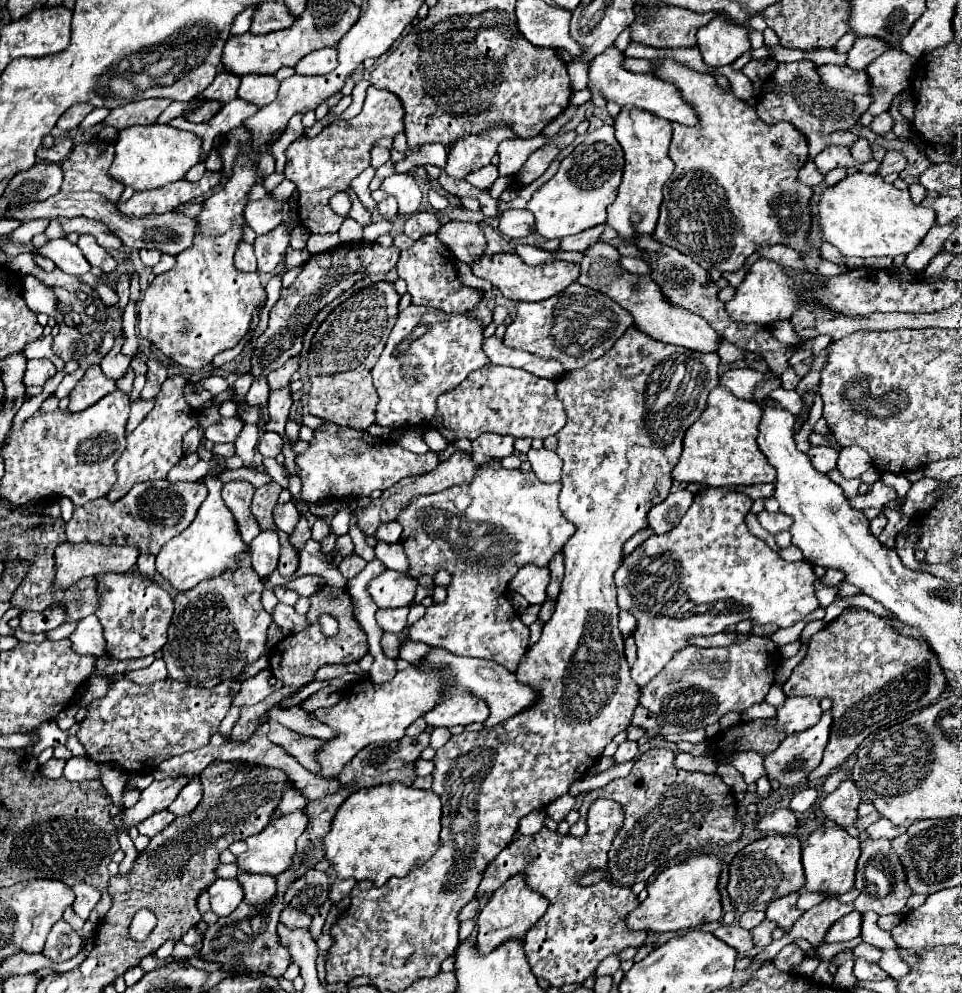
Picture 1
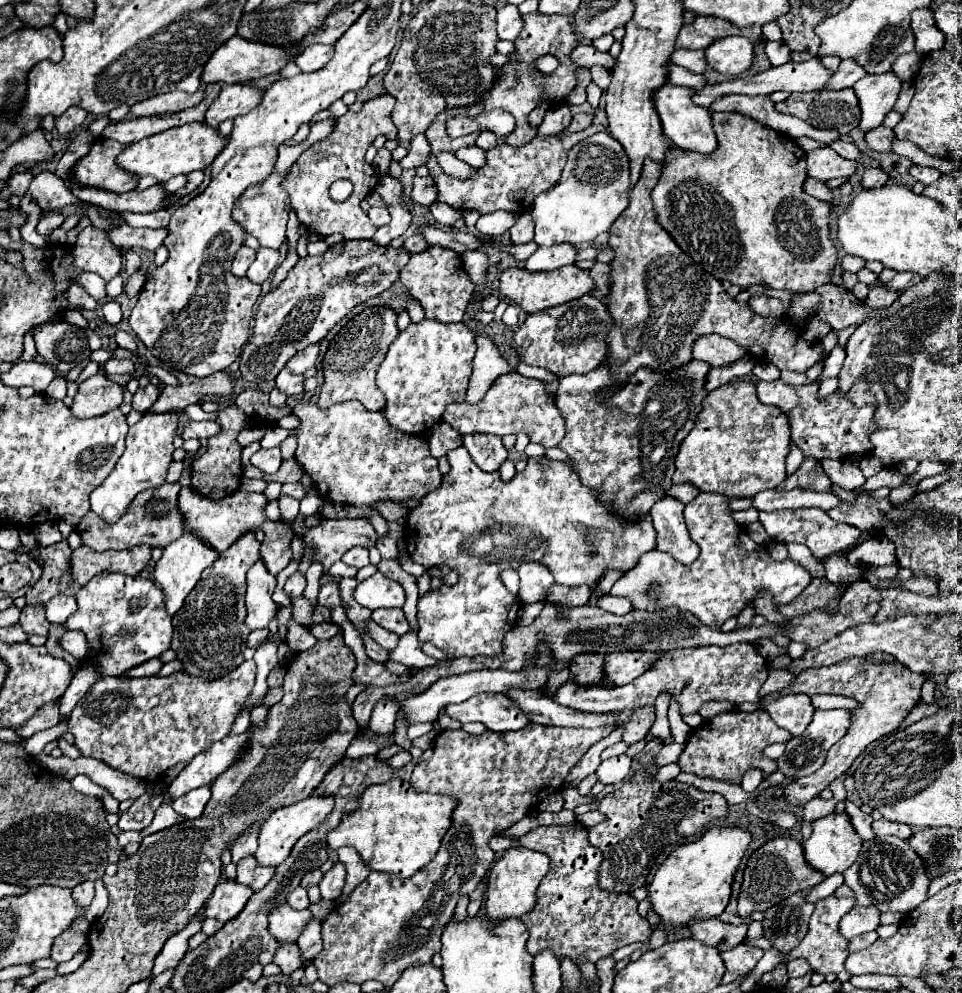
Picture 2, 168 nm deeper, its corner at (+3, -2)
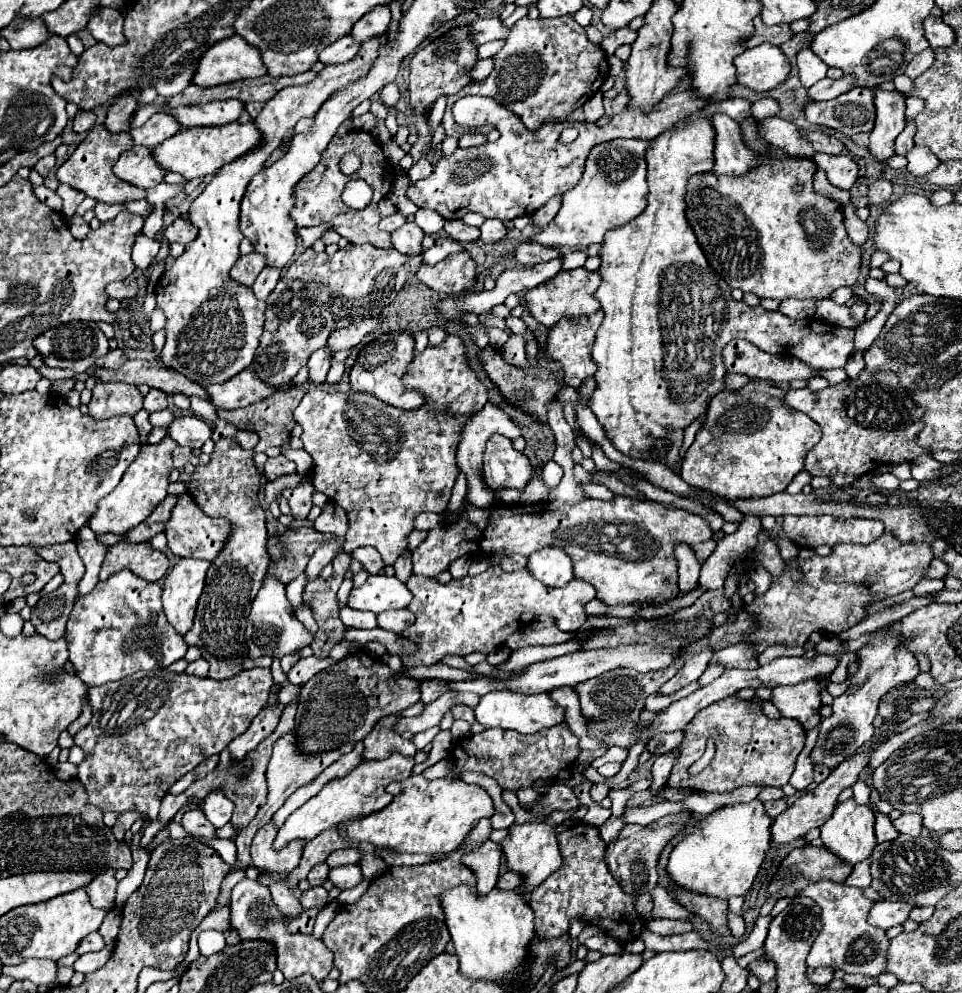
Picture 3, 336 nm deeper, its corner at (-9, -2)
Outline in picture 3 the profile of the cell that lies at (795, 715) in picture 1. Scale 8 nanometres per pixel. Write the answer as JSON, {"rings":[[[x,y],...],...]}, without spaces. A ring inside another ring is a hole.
{"rings":[[[806,679],[792,687],[776,687],[770,699],[782,713],[782,717],[796,719],[804,729],[812,729],[820,723],[820,687],[816,679]]]}

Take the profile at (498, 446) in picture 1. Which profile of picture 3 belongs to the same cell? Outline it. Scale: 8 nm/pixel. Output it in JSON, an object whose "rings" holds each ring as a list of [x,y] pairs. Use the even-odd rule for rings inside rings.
{"rings":[[[492,435],[484,451],[484,483],[496,491],[512,487],[524,491],[534,477],[534,465],[526,455],[512,449],[512,441]]]}

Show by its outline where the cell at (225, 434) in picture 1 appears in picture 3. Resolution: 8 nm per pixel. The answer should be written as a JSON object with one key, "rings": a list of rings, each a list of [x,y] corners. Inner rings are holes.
{"rings":[[[186,415],[186,417],[176,417],[168,425],[166,435],[174,439],[178,445],[200,449],[206,443],[206,439],[212,437],[212,427],[196,415]]]}

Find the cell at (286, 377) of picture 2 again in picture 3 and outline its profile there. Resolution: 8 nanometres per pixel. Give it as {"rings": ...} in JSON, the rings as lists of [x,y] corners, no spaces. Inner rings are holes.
{"rings":[[[320,347],[318,351],[312,353],[312,357],[308,361],[310,381],[312,383],[324,383],[326,381],[326,375],[328,375],[328,369],[330,369],[330,361],[332,361],[332,355],[330,355],[328,347]]]}

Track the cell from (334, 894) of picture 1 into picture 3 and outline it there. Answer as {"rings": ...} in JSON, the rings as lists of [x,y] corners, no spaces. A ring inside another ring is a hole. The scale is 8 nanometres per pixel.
{"rings":[[[358,865],[334,867],[334,869],[330,869],[330,881],[338,889],[350,889],[350,887],[356,887],[362,881],[362,871],[360,871]]]}

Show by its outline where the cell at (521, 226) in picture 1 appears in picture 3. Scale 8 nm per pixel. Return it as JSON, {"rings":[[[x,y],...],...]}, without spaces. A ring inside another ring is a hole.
{"rings":[[[486,219],[484,225],[480,227],[480,239],[484,243],[498,243],[506,237],[506,233],[508,233],[506,227],[498,219]]]}

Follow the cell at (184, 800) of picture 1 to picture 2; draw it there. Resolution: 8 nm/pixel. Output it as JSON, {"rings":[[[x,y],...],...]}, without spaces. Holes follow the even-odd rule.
{"rings":[[[204,785],[204,787],[192,789],[192,791],[188,791],[186,795],[178,797],[178,799],[172,803],[172,809],[174,809],[180,817],[184,817],[184,819],[194,819],[194,817],[202,815],[204,805],[206,805],[208,799],[210,799],[210,789]]]}

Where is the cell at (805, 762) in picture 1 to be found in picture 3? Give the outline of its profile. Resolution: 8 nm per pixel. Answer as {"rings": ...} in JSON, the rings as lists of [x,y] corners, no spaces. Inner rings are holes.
{"rings":[[[886,627],[878,629],[870,643],[856,651],[858,669],[854,675],[848,675],[848,689],[832,701],[832,717],[820,723],[822,731],[818,735],[816,747],[812,749],[812,761],[824,763],[826,767],[836,767],[840,761],[850,757],[858,747],[862,747],[876,729],[872,729],[872,721],[878,713],[880,699],[894,687],[912,681],[918,675],[918,661],[914,653],[902,643],[902,637],[896,631],[890,635],[884,631]]]}

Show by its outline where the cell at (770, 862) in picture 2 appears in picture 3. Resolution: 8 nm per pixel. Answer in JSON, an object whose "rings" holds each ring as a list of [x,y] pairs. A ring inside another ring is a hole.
{"rings":[[[798,847],[778,867],[768,893],[770,897],[796,897],[804,887],[820,879],[844,883],[852,867],[826,847]]]}

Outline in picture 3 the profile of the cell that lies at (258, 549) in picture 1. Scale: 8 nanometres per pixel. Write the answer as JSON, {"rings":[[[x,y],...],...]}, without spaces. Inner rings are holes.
{"rings":[[[266,575],[256,599],[252,601],[252,609],[248,615],[248,627],[246,627],[246,647],[248,647],[248,657],[272,657],[272,659],[282,659],[288,653],[296,653],[304,647],[308,647],[314,641],[314,635],[296,619],[294,609],[290,601],[286,599],[284,585],[278,579],[272,579],[272,575]]]}

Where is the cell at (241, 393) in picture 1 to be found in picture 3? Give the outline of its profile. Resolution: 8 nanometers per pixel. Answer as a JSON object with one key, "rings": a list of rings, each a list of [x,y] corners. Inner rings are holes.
{"rings":[[[220,439],[208,465],[196,467],[194,473],[180,475],[188,495],[194,497],[204,515],[222,517],[232,527],[220,555],[210,563],[206,573],[206,587],[200,595],[194,627],[188,631],[188,635],[184,635],[188,645],[200,647],[202,657],[210,663],[208,677],[216,681],[230,679],[240,673],[242,663],[248,659],[248,651],[244,651],[248,607],[252,605],[270,563],[270,555],[266,551],[266,521],[258,503],[260,473],[252,461],[252,455],[254,451],[244,451],[234,439]]]}

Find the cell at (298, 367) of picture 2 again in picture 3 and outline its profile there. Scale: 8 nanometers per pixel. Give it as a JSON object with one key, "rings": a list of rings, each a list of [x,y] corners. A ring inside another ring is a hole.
{"rings":[[[374,317],[374,319],[362,319],[362,321],[356,321],[352,323],[350,327],[346,329],[340,329],[340,331],[334,331],[330,337],[328,337],[328,343],[332,343],[332,351],[342,351],[342,349],[350,349],[350,347],[356,347],[362,343],[362,339],[376,331],[380,327],[380,319]]]}

